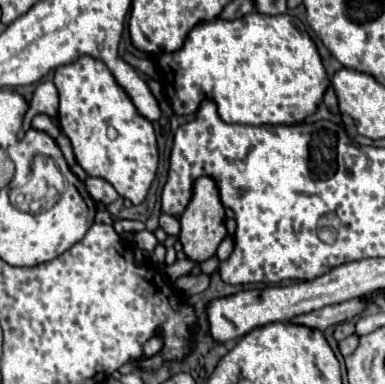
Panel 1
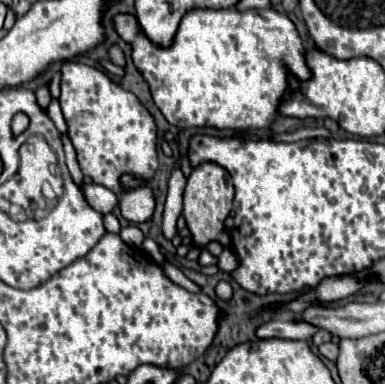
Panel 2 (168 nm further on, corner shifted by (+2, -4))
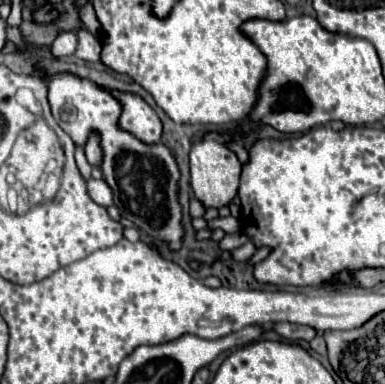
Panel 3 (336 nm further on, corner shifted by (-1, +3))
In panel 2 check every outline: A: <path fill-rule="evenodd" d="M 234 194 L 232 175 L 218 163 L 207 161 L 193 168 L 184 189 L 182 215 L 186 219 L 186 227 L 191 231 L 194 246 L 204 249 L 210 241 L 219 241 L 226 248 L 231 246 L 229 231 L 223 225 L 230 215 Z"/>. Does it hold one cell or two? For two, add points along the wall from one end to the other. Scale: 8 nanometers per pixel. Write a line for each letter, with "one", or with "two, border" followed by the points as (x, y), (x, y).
A: one

